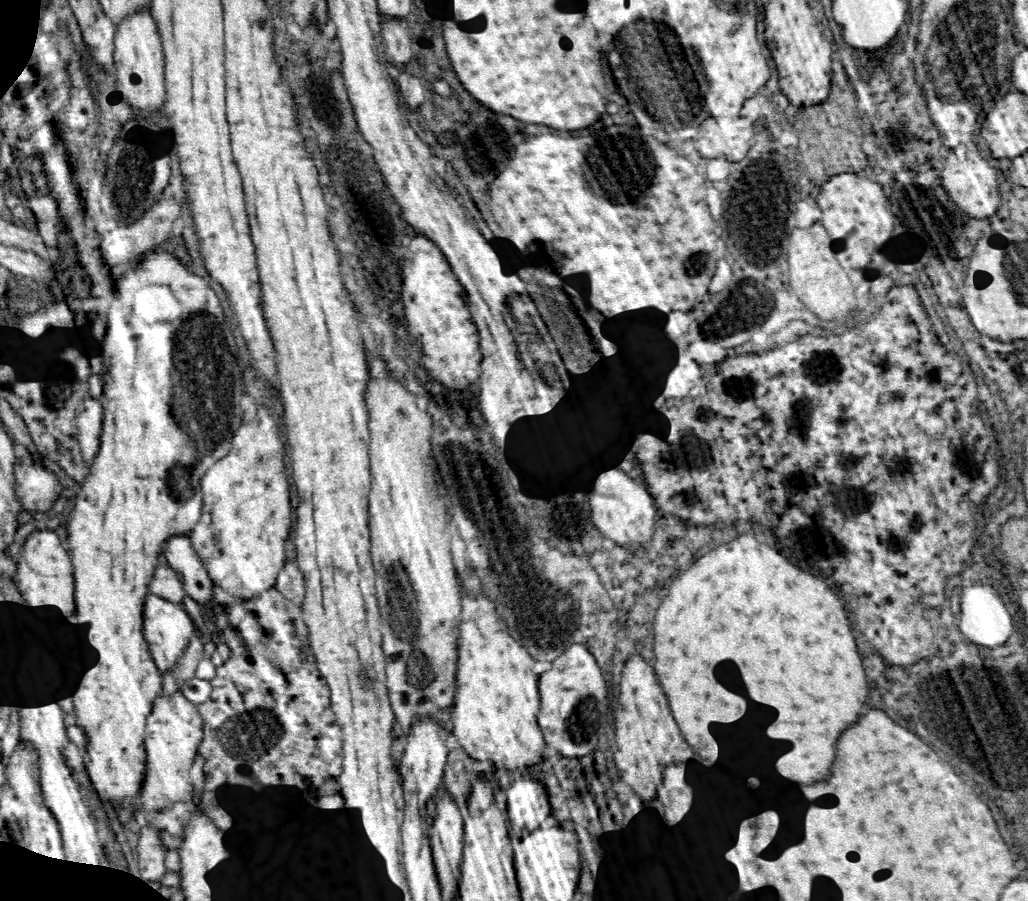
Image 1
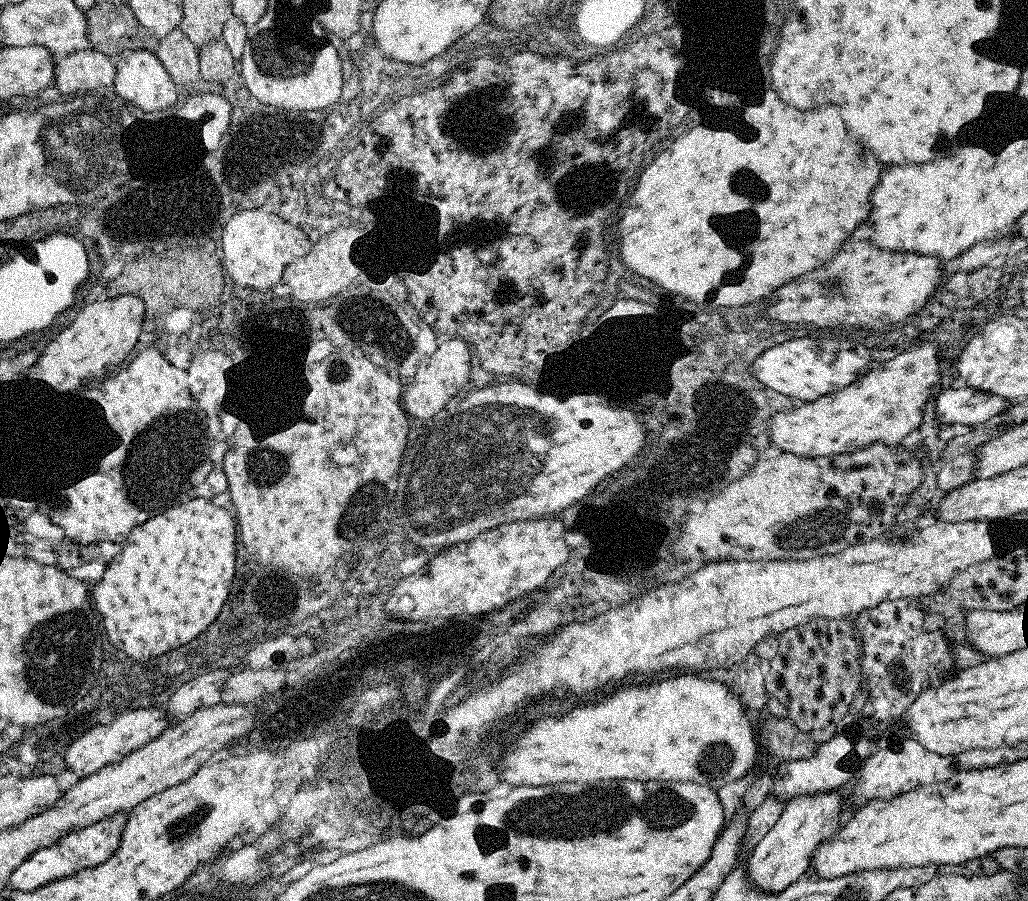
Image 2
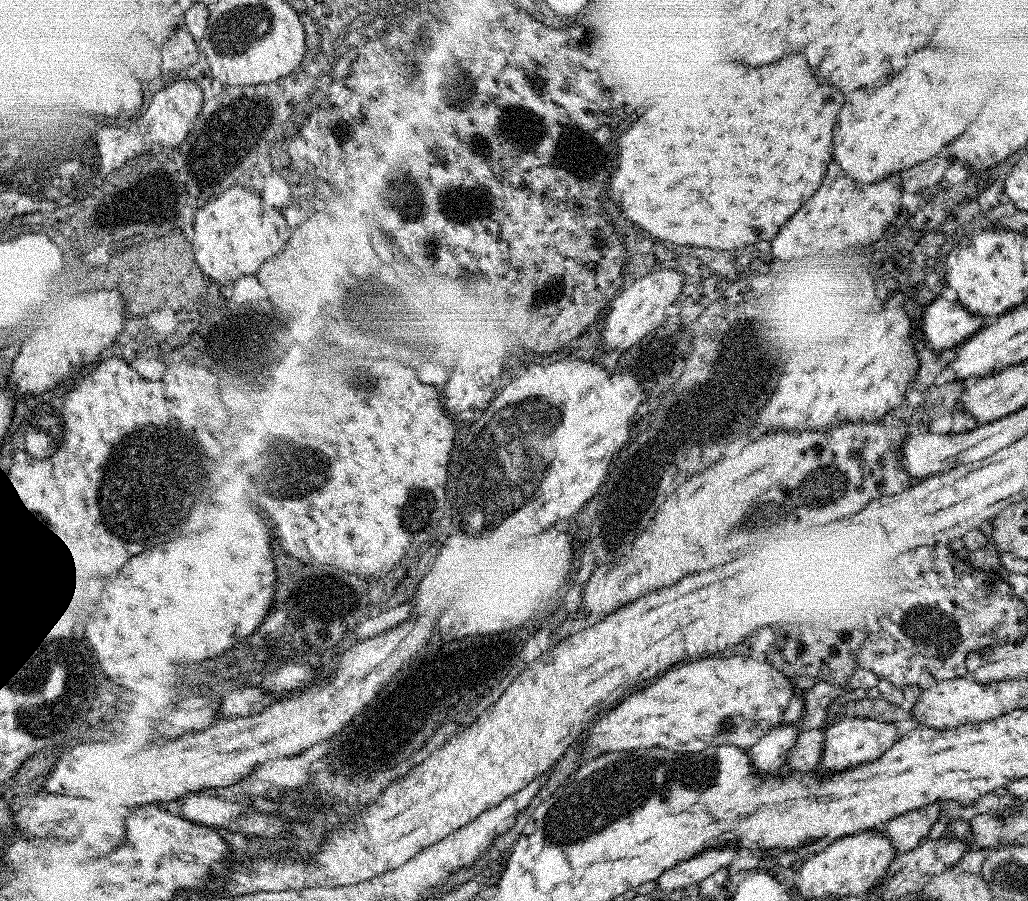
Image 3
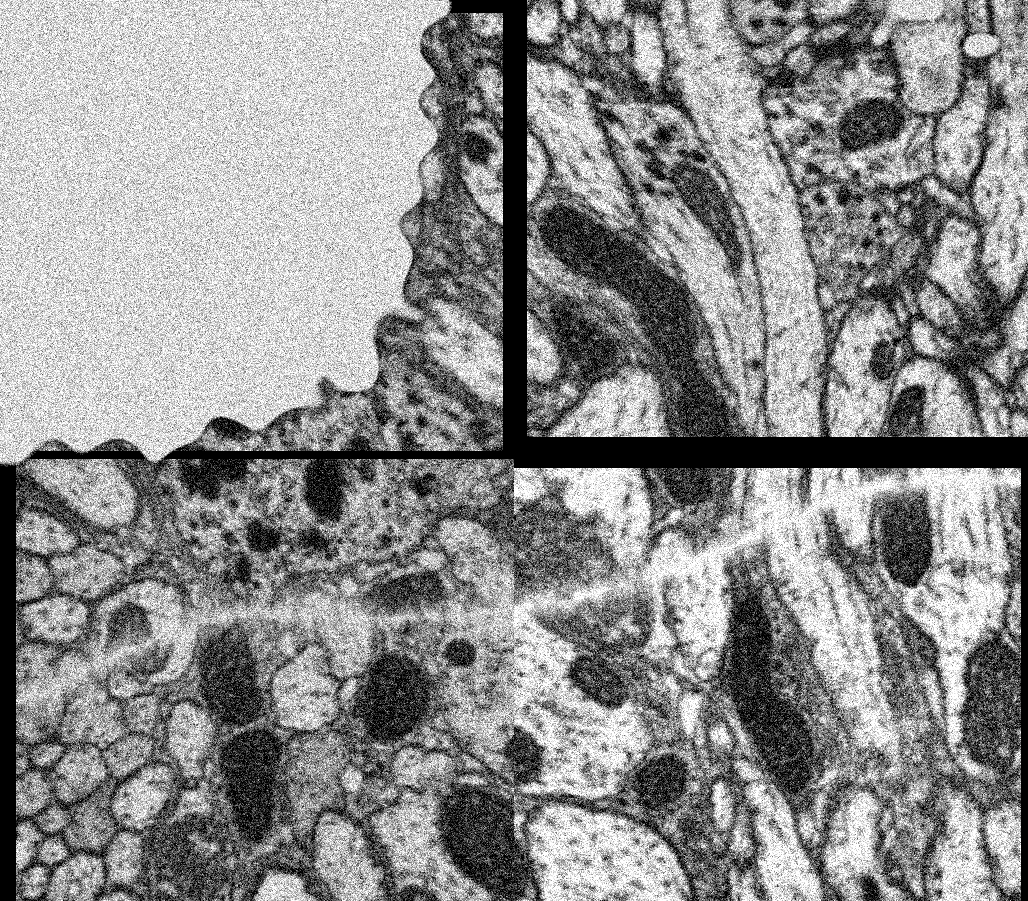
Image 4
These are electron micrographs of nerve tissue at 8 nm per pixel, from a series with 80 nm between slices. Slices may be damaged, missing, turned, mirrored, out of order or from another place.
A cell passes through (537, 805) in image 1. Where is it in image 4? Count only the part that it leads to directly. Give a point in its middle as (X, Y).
(542, 24)

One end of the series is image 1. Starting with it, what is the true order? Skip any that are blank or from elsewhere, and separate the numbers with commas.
1, 3, 4, 2

